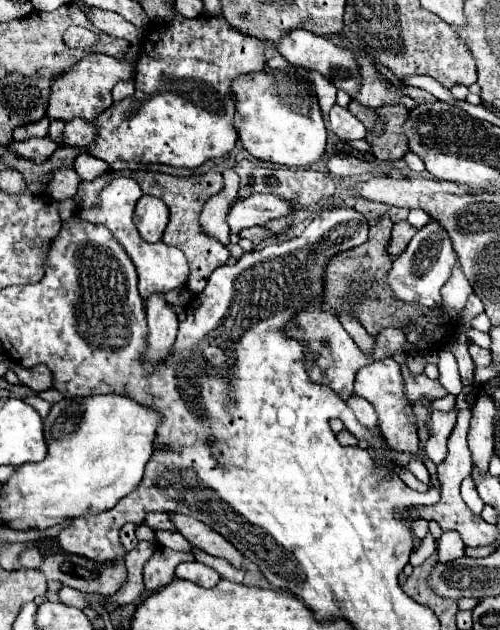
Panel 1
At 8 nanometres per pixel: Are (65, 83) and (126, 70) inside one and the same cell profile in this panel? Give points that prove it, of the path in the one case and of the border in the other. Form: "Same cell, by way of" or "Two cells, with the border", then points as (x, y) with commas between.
Same cell, by way of (99, 81)

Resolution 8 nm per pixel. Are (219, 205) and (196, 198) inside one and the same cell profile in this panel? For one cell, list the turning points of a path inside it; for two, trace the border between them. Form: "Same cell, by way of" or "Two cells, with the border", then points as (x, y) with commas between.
Two cells, with the border (221, 174), (224, 181), (224, 189), (217, 196), (208, 200), (201, 213), (200, 224), (204, 232), (219, 240), (219, 243), (226, 245)

